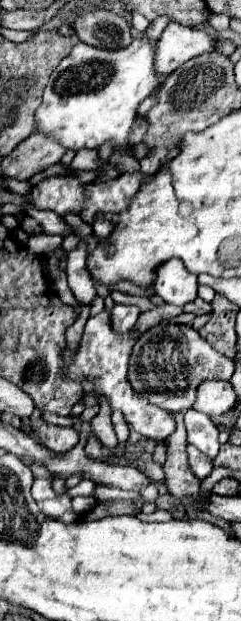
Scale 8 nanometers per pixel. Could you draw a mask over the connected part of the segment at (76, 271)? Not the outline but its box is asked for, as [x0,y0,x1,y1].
[67,242,95,304]

